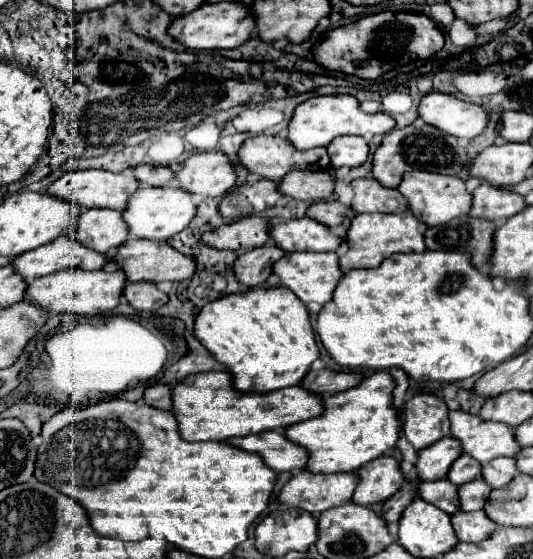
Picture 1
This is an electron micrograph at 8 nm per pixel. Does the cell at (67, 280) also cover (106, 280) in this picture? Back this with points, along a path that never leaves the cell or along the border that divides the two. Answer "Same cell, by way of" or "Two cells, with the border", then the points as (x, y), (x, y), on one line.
Same cell, by way of (86, 281)

